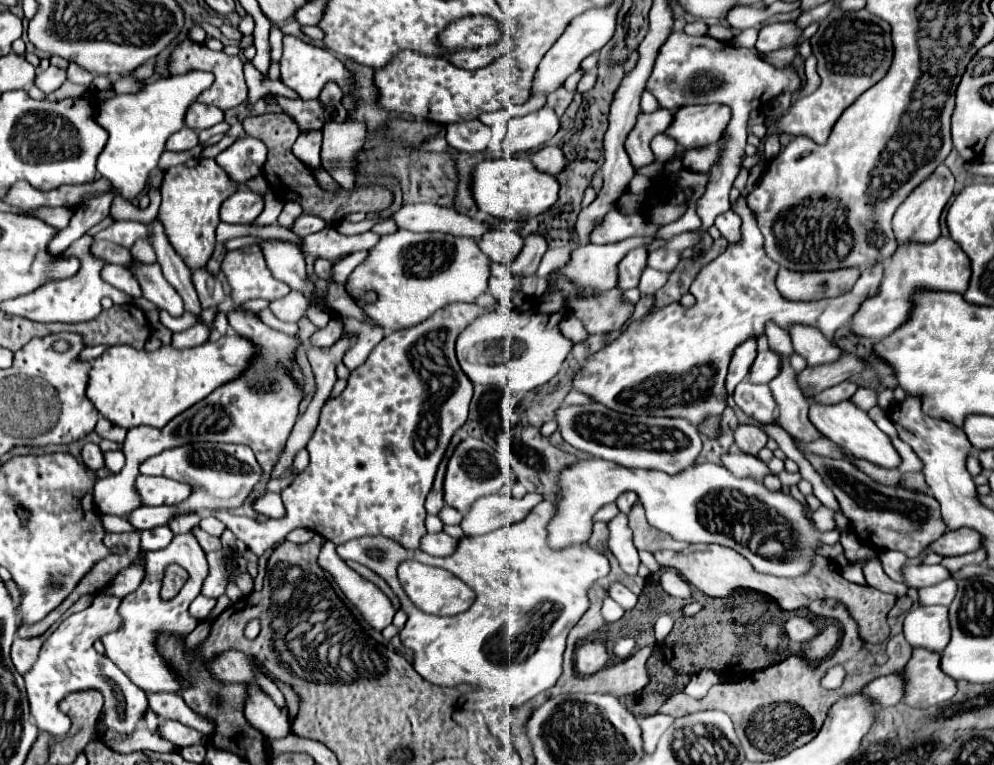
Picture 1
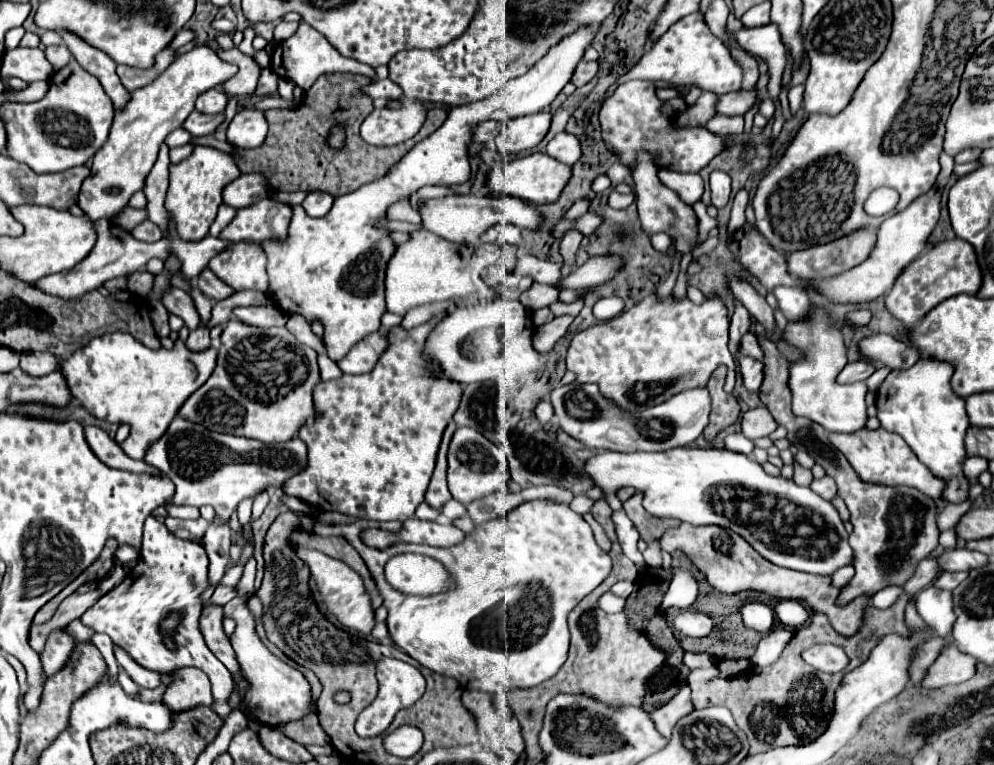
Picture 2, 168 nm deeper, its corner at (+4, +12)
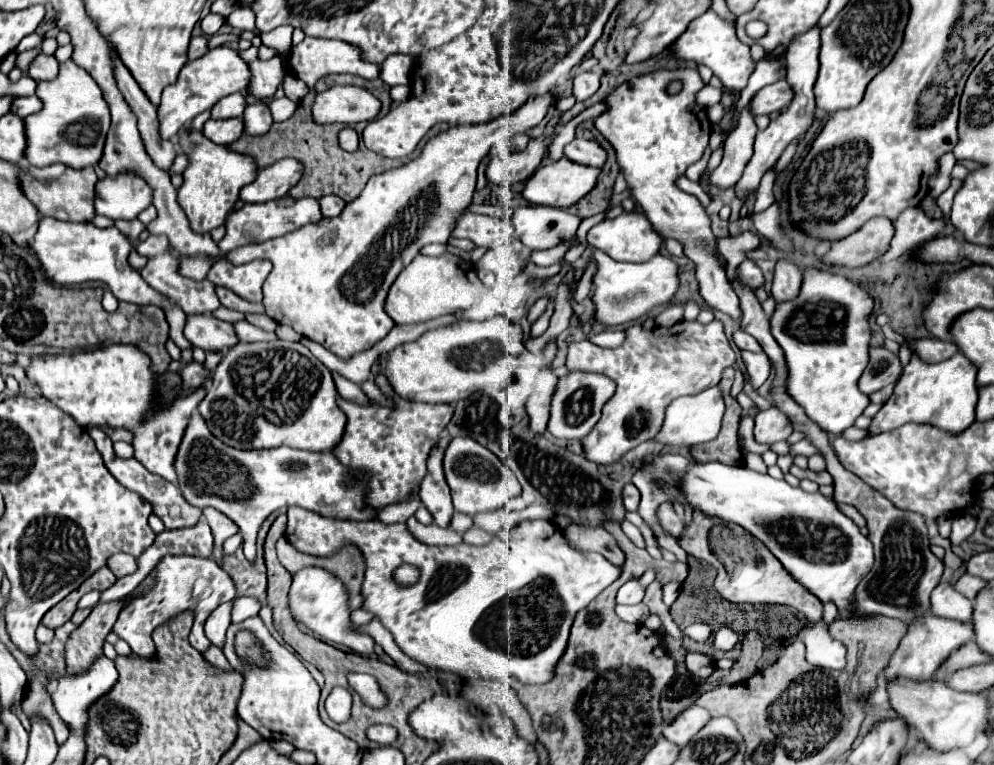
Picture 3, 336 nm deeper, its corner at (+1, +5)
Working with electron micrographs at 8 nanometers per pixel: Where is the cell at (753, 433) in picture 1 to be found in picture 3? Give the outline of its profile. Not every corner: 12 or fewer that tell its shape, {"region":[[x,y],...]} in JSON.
{"region":[[774,406],[754,418],[760,444],[786,440],[792,434],[788,418]]}

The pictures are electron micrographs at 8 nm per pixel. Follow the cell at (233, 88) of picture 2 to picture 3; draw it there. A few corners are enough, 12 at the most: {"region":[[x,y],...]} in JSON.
{"region":[[282,58],[254,60],[246,92],[268,100],[284,78]]}

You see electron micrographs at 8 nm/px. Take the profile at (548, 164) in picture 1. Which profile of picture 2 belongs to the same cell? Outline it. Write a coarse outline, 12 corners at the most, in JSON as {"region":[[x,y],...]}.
{"region":[[571,133],[555,135],[547,153],[561,163],[575,165],[581,143]]}

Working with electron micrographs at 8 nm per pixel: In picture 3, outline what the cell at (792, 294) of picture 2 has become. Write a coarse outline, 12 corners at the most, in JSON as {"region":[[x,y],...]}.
{"region":[[788,260],[774,270],[774,300],[778,304],[800,294],[802,274]]}

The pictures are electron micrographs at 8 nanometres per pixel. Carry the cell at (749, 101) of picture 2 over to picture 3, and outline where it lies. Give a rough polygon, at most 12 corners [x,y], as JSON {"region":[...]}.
{"region":[[786,80],[758,90],[750,100],[752,116],[782,110],[792,100]]}

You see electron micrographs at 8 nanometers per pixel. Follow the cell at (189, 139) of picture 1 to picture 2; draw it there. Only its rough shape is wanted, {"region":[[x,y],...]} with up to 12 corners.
{"region":[[193,111],[183,127],[195,137],[213,135],[225,115]]}

